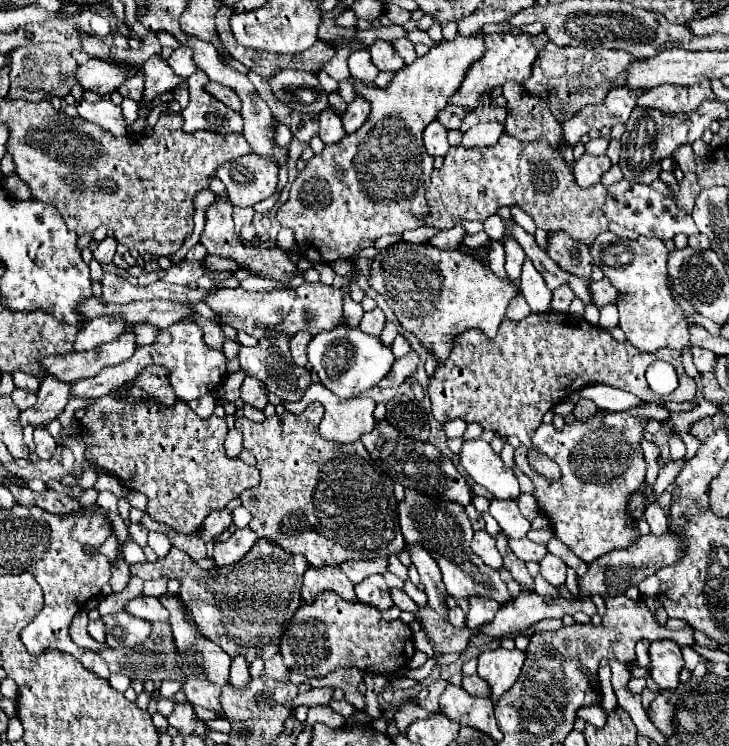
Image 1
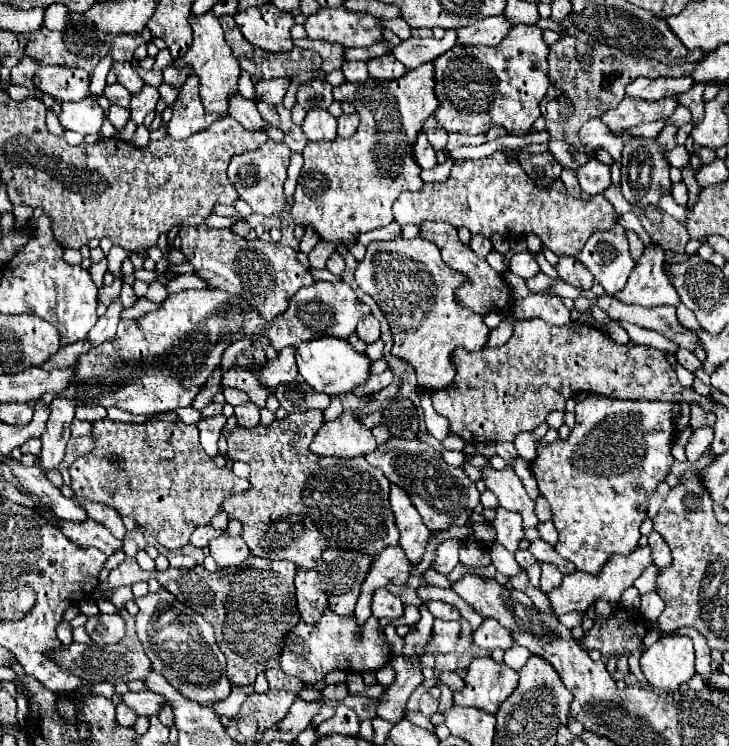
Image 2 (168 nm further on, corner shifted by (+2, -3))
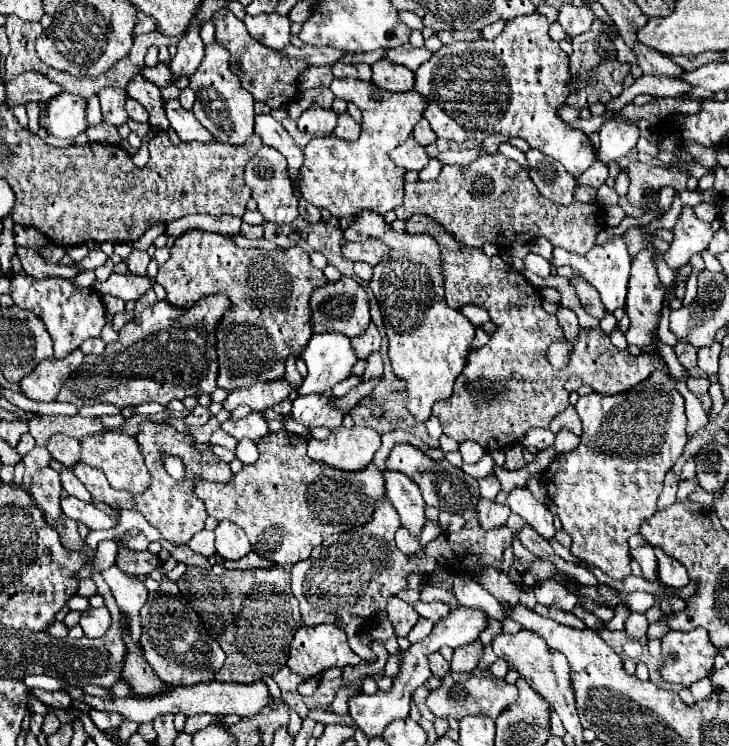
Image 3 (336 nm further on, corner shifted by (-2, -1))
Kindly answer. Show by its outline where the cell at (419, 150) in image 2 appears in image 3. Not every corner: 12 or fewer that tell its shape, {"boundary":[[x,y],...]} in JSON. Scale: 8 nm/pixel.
{"boundary":[[412,137],[390,159],[406,171],[428,163],[426,149]]}

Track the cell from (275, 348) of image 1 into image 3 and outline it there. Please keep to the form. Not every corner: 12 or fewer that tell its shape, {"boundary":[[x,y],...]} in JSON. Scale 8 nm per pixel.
{"boundary":[[316,393],[298,397],[292,415],[304,427],[342,425],[330,399]]}

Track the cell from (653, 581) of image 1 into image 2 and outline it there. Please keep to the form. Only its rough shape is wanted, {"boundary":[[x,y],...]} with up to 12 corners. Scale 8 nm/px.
{"boundary":[[650,567],[636,579],[640,595],[654,591],[658,567]]}

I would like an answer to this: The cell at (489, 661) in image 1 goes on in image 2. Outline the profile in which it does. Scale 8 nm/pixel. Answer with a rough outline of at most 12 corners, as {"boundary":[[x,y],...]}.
{"boundary":[[476,657],[454,703],[496,713],[518,671]]}

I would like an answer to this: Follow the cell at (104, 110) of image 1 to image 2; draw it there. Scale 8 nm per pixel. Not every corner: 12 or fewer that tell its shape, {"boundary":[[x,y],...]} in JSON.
{"boundary":[[92,99],[62,103],[64,129],[100,135],[106,111]]}

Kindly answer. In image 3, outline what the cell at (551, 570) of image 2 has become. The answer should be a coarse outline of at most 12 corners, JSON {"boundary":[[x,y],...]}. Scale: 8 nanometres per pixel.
{"boundary":[[556,581],[534,587],[540,605],[570,611],[578,597]]}

